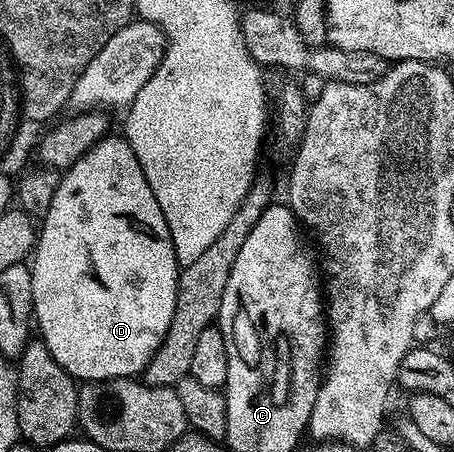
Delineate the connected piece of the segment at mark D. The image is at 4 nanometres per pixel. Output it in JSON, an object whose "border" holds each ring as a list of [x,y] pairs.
{"border":[[[104,138],[94,144],[73,167],[66,169],[60,175],[55,196],[49,203],[47,215],[42,217],[41,227],[37,232],[37,243],[33,249],[35,261],[31,260],[29,264],[31,285],[33,286],[33,306],[35,307],[33,320],[37,325],[38,335],[41,337],[43,345],[49,350],[49,354],[53,354],[53,358],[57,358],[60,366],[79,382],[138,377],[154,358],[155,352],[165,338],[166,331],[169,330],[178,296],[181,265],[175,253],[173,238],[169,234],[169,226],[165,222],[165,214],[161,214],[161,206],[157,206],[157,198],[137,162],[137,154],[133,154],[129,142],[125,138],[111,139]]]}

